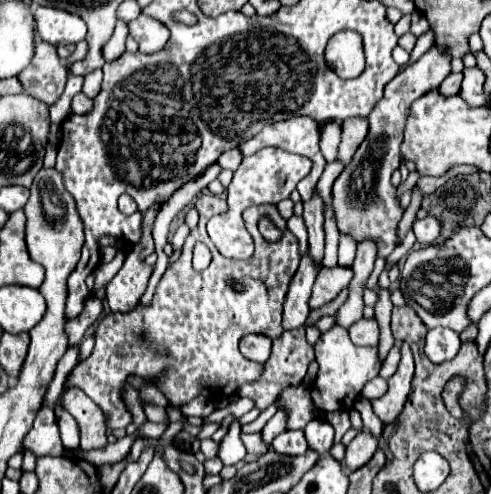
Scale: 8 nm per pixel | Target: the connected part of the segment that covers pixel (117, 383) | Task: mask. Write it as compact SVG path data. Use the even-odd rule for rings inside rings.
M204 194L196 200L196 208L200 212L200 222L192 230L192 234L184 242L184 250L178 262L168 266L166 274L162 276L156 294L152 298L150 306L138 306L128 314L108 314L100 320L96 328L96 342L92 354L76 366L70 376L68 376L68 386L78 384L104 412L106 416L106 428L116 430L116 428L126 428L132 422L132 416L124 408L124 402L120 398L120 388L126 382L128 374L138 374L142 378L156 376L160 372L166 372L164 382L160 384L160 390L168 396L170 404L174 406L184 406L196 396L204 396L210 402L220 402L224 398L230 398L236 394L240 384L246 384L248 380L256 380L256 376L262 375L264 365L246 359L239 350L240 338L244 334L264 334L264 336L280 336L282 334L282 302L288 290L288 284L298 268L300 256L296 250L296 238L286 232L282 216L278 216L276 206L264 204L258 208L250 208L250 218L246 218L246 224L250 226L250 234L254 240L254 254L250 260L228 260L224 258L216 246L210 242L206 234L206 222L214 214L222 214L228 210L228 204L222 196L214 194ZM266 216L270 218L278 230L282 230L282 238L278 242L268 242L258 230L260 218ZM196 242L204 242L210 252L212 252L212 262L204 272L196 272L192 268L192 250Z

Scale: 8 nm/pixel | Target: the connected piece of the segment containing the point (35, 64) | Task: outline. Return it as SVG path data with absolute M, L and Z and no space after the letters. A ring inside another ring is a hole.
M38 36L34 40L34 44L36 44L34 58L18 74L18 78L30 96L34 96L50 106L64 92L66 68L64 68L64 62L58 58L56 48L52 44L46 44Z

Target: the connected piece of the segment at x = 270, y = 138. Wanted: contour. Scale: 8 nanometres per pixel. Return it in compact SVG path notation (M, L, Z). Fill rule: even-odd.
M296 116L296 118L290 118L290 120L280 122L280 124L270 124L270 126L264 128L258 136L254 136L254 138L248 140L248 142L244 142L244 144L240 146L240 152L242 152L244 156L250 156L250 154L258 152L260 148L276 146L276 148L282 148L282 150L286 150L286 152L294 152L294 154L300 154L300 156L310 158L310 160L312 160L312 170L310 170L310 174L308 174L306 178L302 178L302 180L298 182L298 186L296 186L296 190L300 192L302 200L308 200L308 196L312 196L312 188L316 186L316 182L318 182L318 178L320 178L320 174L322 174L322 170L324 170L324 166L326 166L326 160L324 160L324 156L322 156L322 152L320 152L320 146L318 146L318 142L320 142L320 128L322 128L322 126L316 124L316 120L308 120L306 116Z

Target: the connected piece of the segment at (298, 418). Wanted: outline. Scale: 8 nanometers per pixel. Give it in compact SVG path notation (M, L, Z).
M302 382L298 386L284 388L278 394L278 410L286 412L286 430L304 428L312 418L316 418L316 406L312 404L308 384Z

